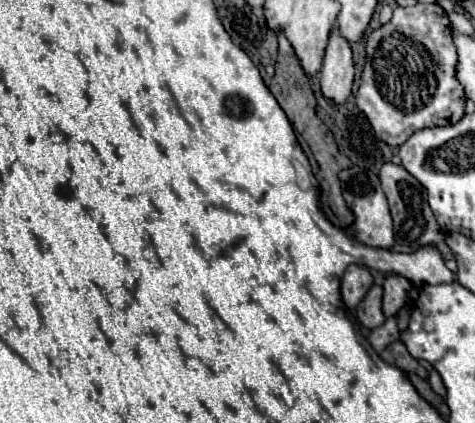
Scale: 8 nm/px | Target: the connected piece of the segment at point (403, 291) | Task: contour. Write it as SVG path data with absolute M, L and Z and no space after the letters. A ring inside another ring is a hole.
M389 276L383 280L383 314L389 318L389 316L395 316L405 300L407 300L407 292L409 292L411 284L405 282L403 276Z

